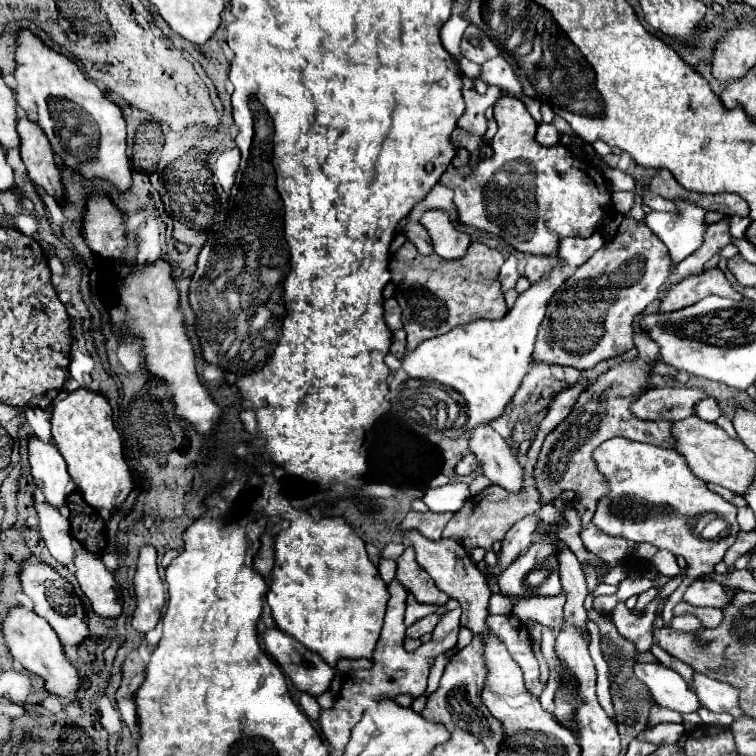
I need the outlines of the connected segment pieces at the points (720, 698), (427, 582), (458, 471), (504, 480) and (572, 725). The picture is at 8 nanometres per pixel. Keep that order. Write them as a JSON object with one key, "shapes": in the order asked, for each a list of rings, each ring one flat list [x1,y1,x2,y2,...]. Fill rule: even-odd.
{"shapes":[[[693,672,693,680,687,684,689,690,697,696,699,704,711,712,729,712,735,718,743,716,743,712,737,708,737,692,735,688,727,684,719,684,717,680,711,680,705,674]],[[409,546,397,560,397,576,395,578,405,588,405,592,413,594,417,598,417,602,421,602,421,604,443,606,449,600,443,592,439,592,435,588,435,584,427,576,427,572,423,572,423,568,419,568,419,564,415,562,415,552]],[[467,454,461,458,461,462,455,466,455,476,469,476,477,468,477,458,473,454]],[[481,424,469,432,469,450,483,464,485,476,511,492,521,488,523,466,507,440,501,438,489,424]],[[557,656,557,692,555,692,555,710,553,716,559,720,559,724,563,724,565,728,569,728,571,732,575,732,579,736,579,724,577,724,577,708,583,704,583,698,577,694,577,682,575,676,571,672,567,672,567,666,561,662,561,658]]]}

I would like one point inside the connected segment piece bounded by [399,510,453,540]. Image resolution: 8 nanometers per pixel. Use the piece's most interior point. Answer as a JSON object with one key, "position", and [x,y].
{"position":[430,524]}

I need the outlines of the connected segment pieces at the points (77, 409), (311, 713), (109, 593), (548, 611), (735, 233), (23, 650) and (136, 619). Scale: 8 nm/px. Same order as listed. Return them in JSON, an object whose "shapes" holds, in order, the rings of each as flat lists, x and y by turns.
{"shapes":[[[89,388,71,390,63,398,57,396,51,402,51,432,55,446,67,462,69,476,81,490,85,502,95,508,117,508,131,492,133,482,123,458,121,436,113,426,113,412,107,396,101,392,91,392]],[[302,693,299,699,299,705,303,709,305,714,314,722,312,722,314,728,317,730,319,728,319,713,320,706,317,702,317,699,313,696,310,696,307,693]],[[83,546,81,550,75,550,75,578,99,616,115,618,121,614,113,572,95,552,89,552]],[[563,594,561,596,553,596,553,598,527,598,527,600,519,600,519,604,515,604,513,614,519,616,519,620,525,618,533,618,543,626,551,626,553,630,561,630,565,624,565,616,563,616]],[[733,216,731,218,731,236,733,238,743,238,747,226,751,224,749,218,741,218,741,216]],[[21,604,9,608,7,616,1,624,1,634,3,634,3,640,5,640,9,654,29,672,43,676,49,692,53,692,57,696,67,696,67,694,73,694,73,692,79,690,81,680,77,676,77,670,63,656,63,646,59,642,59,638,55,636,51,626,41,616,37,616,33,610,25,608]],[[151,544,139,548,139,562,133,576,135,584,135,612,131,624,137,632,147,634,159,622,161,608,165,604,165,588,157,572,157,552]]]}

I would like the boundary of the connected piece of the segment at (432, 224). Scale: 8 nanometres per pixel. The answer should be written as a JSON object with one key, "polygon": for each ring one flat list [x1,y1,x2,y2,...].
{"polygon":[[425,210,419,222,427,228,435,254,443,258,463,258,469,246,469,234,459,230,447,212,443,210]]}

